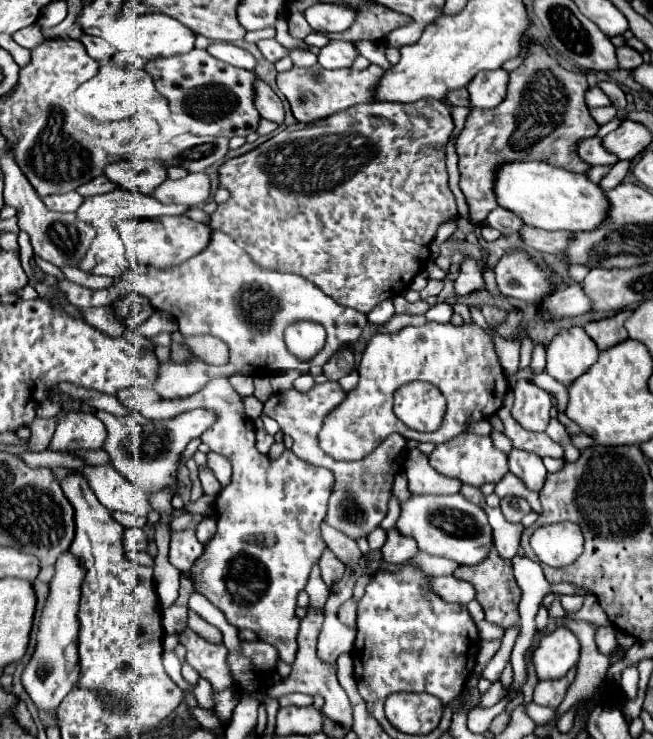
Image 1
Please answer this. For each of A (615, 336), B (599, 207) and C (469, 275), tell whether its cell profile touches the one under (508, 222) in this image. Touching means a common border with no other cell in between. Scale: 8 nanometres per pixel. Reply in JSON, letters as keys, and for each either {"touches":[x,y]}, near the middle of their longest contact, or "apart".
{"A":"apart","B":{"touches":[512,212]},"C":"apart"}

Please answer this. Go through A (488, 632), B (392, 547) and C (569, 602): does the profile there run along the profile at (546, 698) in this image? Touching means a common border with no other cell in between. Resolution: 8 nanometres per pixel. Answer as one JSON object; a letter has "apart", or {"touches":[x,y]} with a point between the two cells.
{"A":"apart","B":"apart","C":"apart"}

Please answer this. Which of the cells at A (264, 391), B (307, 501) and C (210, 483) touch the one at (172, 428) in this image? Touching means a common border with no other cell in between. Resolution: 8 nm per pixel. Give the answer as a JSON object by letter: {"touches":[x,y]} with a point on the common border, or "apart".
{"A":"apart","B":{"touches":[185,410]},"C":"apart"}

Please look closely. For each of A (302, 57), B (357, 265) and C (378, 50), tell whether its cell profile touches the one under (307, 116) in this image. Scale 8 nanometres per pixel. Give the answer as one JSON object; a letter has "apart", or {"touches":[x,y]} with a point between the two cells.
{"A":{"touches":[304,66]},"B":{"touches":[335,112]},"C":{"touches":[377,65]}}

